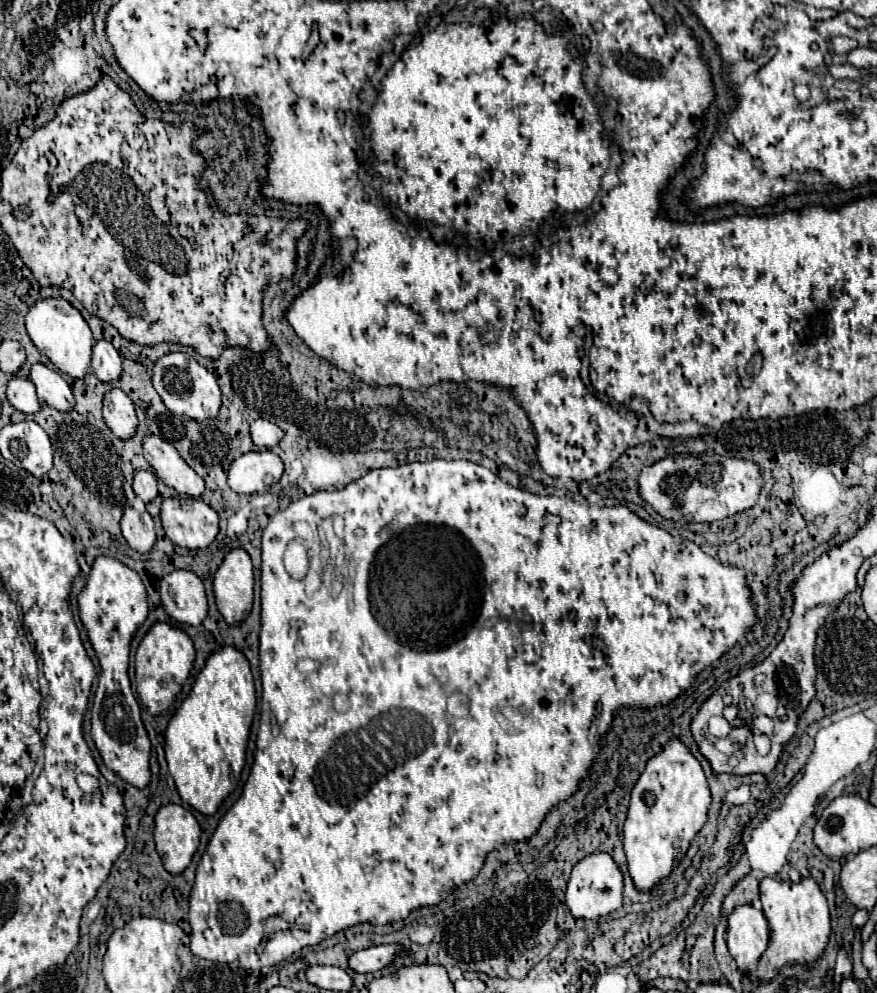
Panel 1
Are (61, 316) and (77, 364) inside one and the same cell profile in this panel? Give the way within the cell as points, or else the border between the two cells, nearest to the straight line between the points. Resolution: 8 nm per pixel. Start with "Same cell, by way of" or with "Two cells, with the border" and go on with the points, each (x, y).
Same cell, by way of (68, 330)

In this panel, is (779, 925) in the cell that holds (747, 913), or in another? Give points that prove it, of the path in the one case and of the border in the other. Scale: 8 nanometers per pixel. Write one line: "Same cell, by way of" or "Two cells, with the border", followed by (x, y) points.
Two cells, with the border (753, 974), (757, 970), (757, 963), (762, 954), (765, 953), (770, 939), (768, 921), (762, 910)

